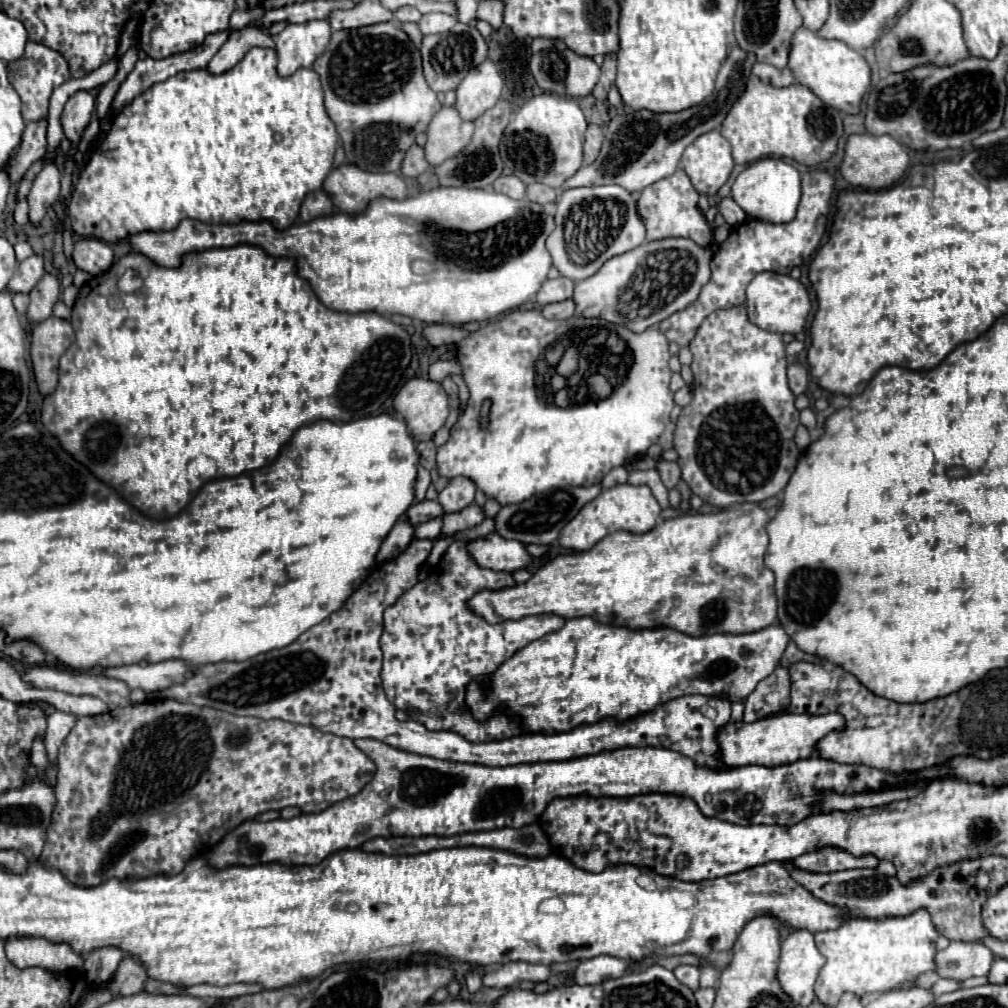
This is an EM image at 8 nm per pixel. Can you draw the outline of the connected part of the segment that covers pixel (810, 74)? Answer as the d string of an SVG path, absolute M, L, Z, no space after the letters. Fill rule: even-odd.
M799 28L791 44L789 68L795 80L807 86L823 102L827 102L827 106L837 108L845 114L859 114L861 100L871 84L871 68L857 50L849 48L841 40L819 38L815 32L807 28Z

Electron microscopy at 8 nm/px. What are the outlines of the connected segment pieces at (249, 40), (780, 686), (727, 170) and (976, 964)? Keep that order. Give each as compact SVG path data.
M247 24L243 30L235 30L229 40L219 48L219 52L209 62L211 74L223 74L231 70L251 48L275 48L273 38L267 34L267 30L261 30L255 24Z
M777 668L771 676L767 676L751 696L745 700L743 722L757 722L773 714L781 714L789 706L789 672L785 668Z
M717 130L701 134L691 146L687 146L681 164L695 190L707 196L717 194L735 166L731 144Z
M951 942L935 956L939 978L967 980L971 976L987 976L991 964L993 952L979 942Z

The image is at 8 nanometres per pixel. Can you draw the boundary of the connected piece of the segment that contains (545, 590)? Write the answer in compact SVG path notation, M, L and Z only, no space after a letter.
M745 502L739 508L727 508L717 514L683 514L673 520L665 520L653 530L645 534L633 534L627 530L617 530L613 534L607 534L601 542L597 542L591 550L585 552L571 552L571 554L561 554L553 558L551 562L543 564L525 584L515 584L509 588L499 588L499 590L489 590L483 588L479 590L471 600L467 600L467 606L473 614L485 618L489 624L499 624L505 620L521 620L525 616L537 616L537 614L557 614L565 620L569 618L581 618L581 616L591 616L599 624L609 624L609 626L625 626L631 630L653 630L653 628L673 628L677 632L689 634L689 636L709 636L709 634L747 634L747 632L757 632L763 630L771 624L777 622L777 598L775 598L775 576L771 570L763 566L763 556L769 544L769 536L765 530L765 524L769 522L769 516L765 510L761 510L757 504Z

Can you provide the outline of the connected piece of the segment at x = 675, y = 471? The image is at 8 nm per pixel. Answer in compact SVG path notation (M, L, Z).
M657 460L655 462L655 470L659 472L663 484L667 488L675 488L675 484L681 480L681 468L677 466L677 462L667 462L667 460Z

